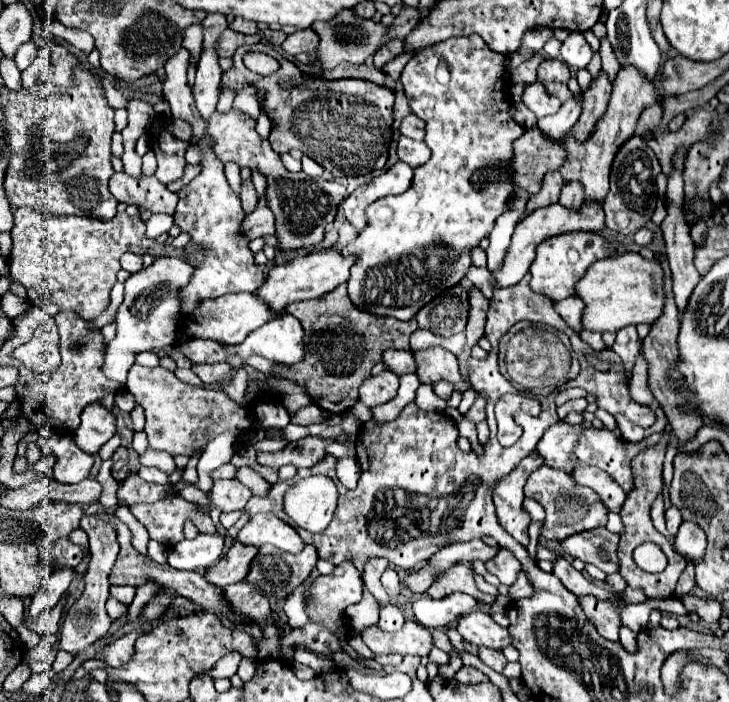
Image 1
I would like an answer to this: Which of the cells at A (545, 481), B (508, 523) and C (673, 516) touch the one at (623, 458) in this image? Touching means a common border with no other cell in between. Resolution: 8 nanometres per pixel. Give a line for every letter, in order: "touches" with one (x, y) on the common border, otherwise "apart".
A: touches (557, 468)
B: touches (540, 455)
C: apart

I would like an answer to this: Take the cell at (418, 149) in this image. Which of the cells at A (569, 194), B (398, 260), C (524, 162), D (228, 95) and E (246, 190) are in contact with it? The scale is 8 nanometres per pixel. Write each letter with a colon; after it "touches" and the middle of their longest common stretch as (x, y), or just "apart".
A: apart
B: touches (429, 156)
C: apart
D: apart
E: apart

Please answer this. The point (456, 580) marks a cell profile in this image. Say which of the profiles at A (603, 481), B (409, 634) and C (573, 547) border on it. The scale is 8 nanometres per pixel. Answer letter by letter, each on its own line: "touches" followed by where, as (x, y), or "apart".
A: apart
B: apart
C: apart

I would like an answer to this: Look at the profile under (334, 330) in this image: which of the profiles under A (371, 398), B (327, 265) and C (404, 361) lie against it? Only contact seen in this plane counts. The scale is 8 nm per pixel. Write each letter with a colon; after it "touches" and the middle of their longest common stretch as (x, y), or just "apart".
A: touches (361, 384)
B: touches (315, 297)
C: touches (392, 347)

